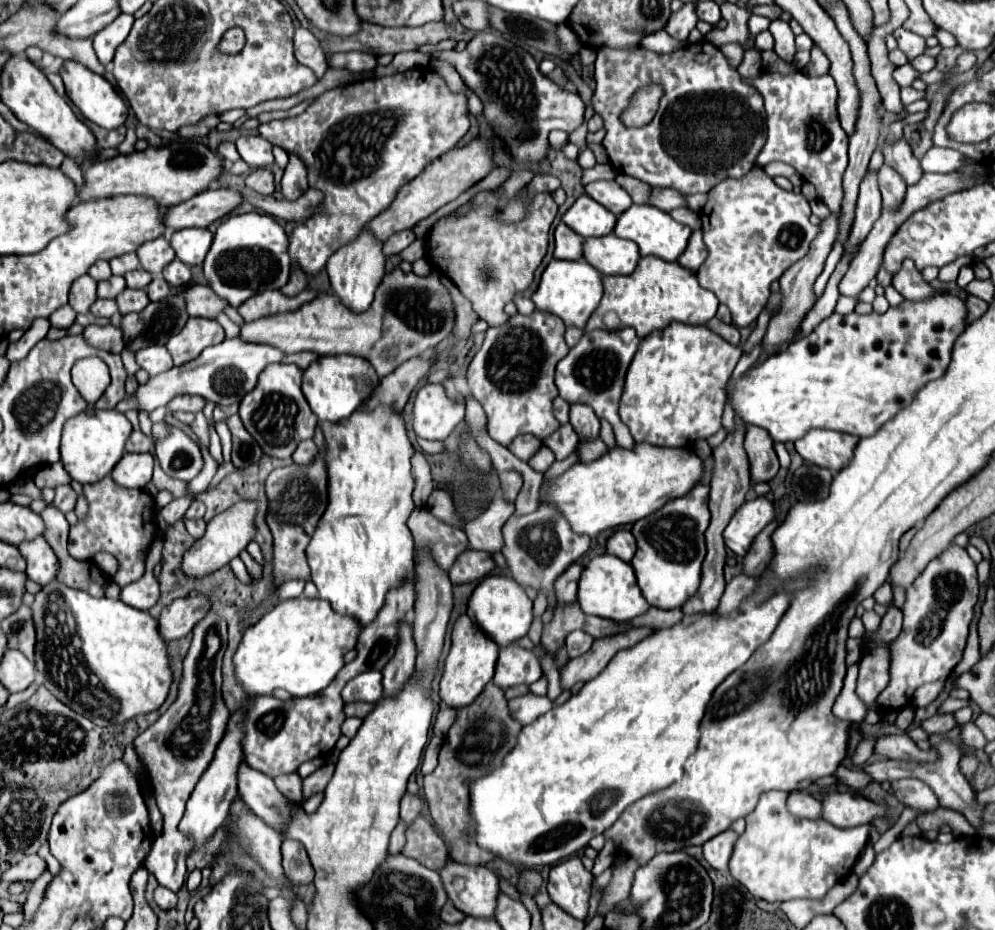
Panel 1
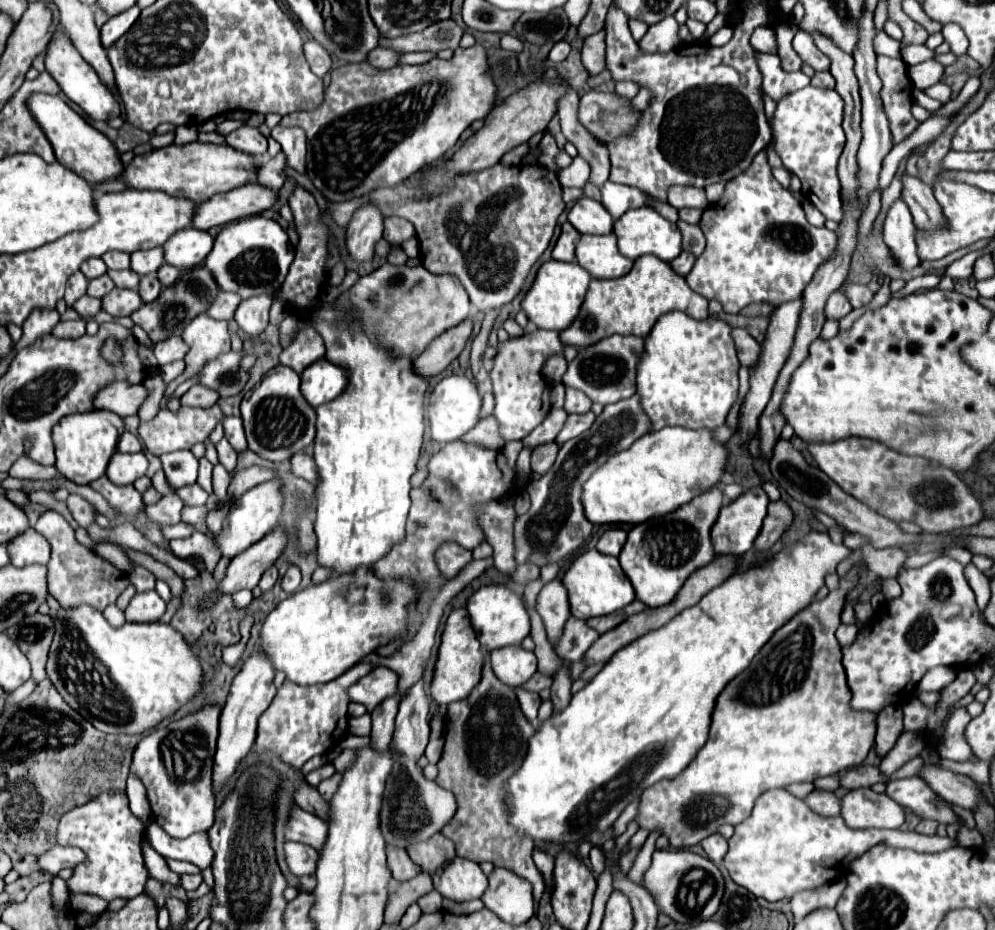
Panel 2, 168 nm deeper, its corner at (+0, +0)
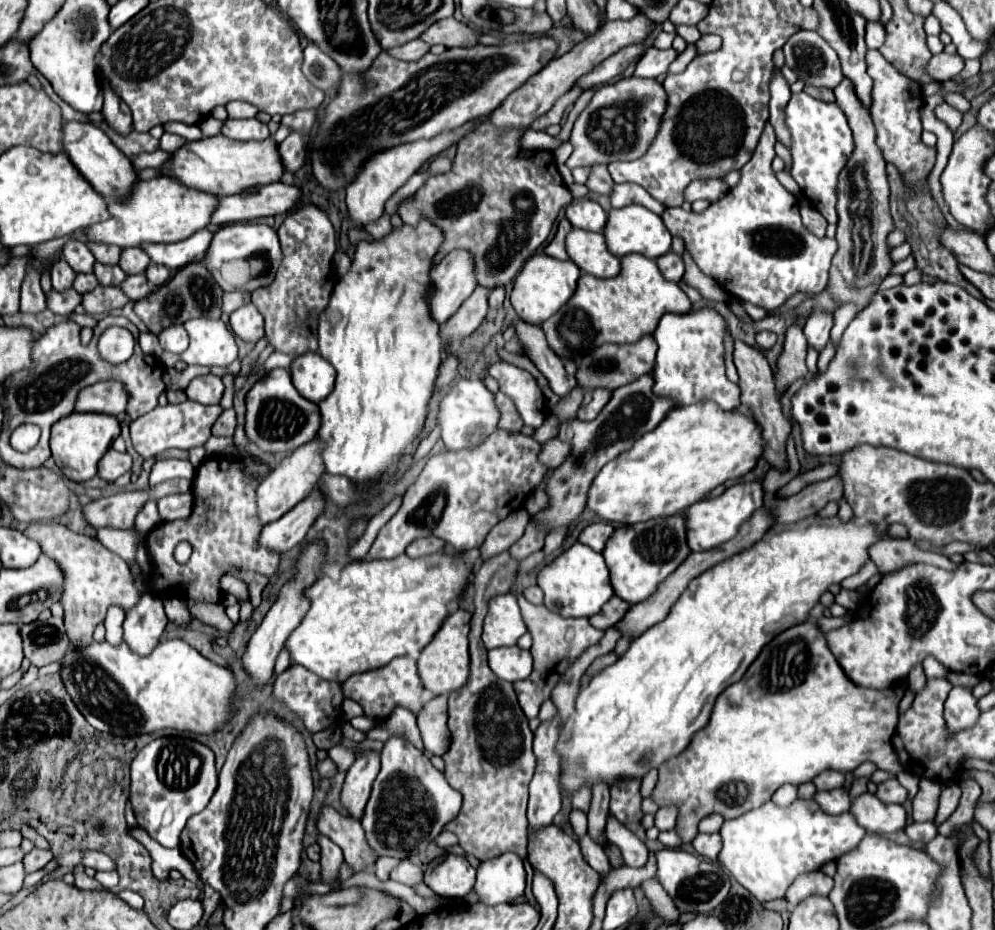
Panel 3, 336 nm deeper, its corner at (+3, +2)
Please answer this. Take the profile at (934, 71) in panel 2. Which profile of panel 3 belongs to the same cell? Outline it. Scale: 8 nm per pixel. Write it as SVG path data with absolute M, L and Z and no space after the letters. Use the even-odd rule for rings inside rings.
M945 52L931 56L931 60L925 66L925 72L935 80L935 82L947 82L955 78L963 70L963 58L961 56L949 56Z

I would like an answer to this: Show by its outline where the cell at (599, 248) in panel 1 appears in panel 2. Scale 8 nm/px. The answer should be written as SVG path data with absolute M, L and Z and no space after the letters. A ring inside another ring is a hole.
M582 234L576 244L576 260L594 278L620 278L628 274L634 264L618 252L614 234Z

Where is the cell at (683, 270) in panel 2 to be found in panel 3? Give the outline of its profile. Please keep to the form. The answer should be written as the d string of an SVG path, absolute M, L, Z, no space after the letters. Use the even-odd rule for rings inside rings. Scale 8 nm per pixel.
M667 252L665 256L657 258L657 266L661 270L661 274L667 278L667 280L673 280L673 282L681 282L683 278L683 272L685 272L685 264L683 264L683 258L675 252Z

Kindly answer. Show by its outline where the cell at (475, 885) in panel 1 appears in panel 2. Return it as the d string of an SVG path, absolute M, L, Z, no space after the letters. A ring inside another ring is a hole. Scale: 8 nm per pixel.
M454 858L442 868L440 874L434 874L434 888L444 898L466 902L484 894L488 888L488 878L476 862L468 858Z

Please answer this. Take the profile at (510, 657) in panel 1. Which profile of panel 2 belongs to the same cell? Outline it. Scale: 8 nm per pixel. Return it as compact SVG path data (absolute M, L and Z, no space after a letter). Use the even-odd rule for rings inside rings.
M522 646L498 648L490 656L492 656L492 670L498 676L498 680L502 680L512 688L522 686L536 672L534 652L528 652Z

